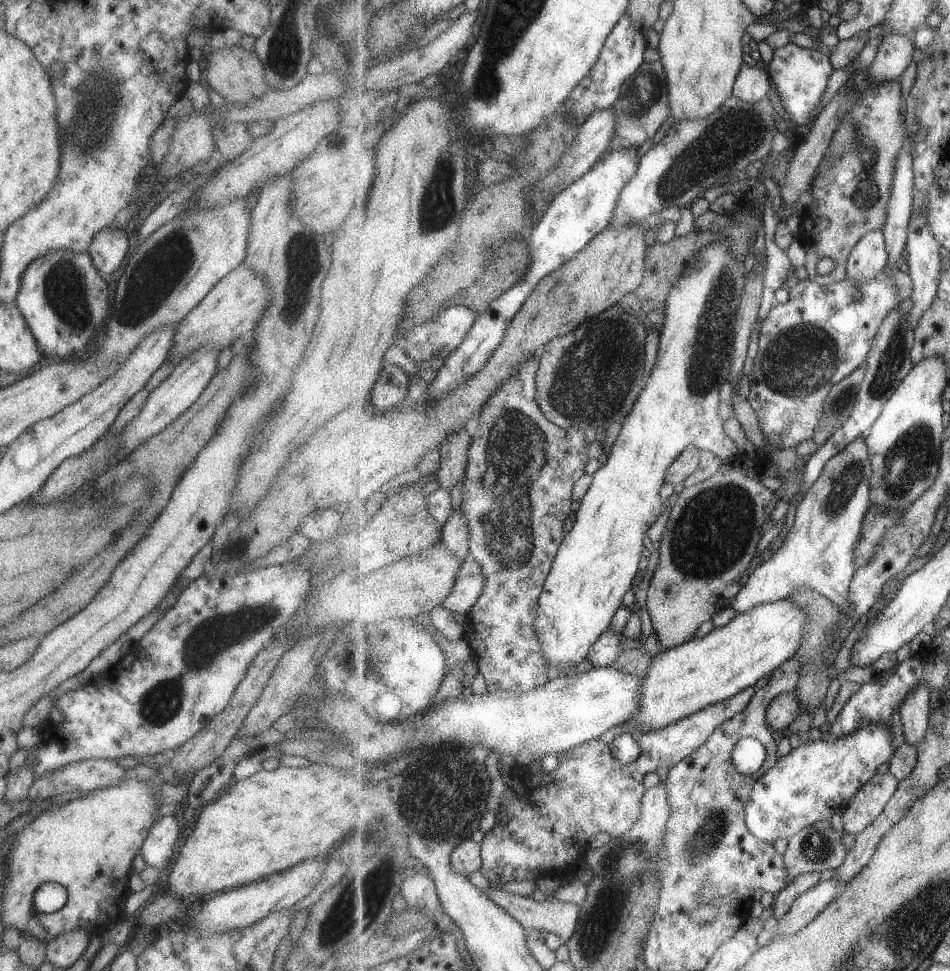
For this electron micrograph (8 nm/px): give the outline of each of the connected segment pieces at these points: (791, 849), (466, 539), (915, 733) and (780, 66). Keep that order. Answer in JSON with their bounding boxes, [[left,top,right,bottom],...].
[[783,820,849,883],[441,509,470,562],[900,683,932,747],[766,42,835,125]]

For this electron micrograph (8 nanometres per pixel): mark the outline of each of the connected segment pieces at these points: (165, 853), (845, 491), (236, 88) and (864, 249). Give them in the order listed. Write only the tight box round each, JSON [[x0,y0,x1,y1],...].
[[140,816,180,871],[731,435,872,613],[203,47,269,98],[848,226,888,283]]

